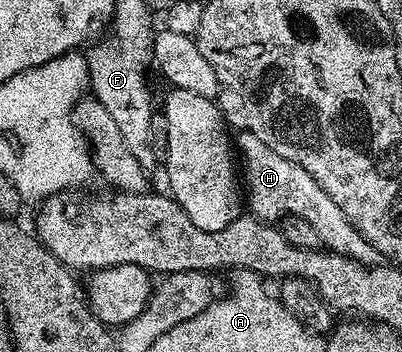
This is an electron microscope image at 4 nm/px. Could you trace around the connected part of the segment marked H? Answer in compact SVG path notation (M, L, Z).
M250 132L236 133L235 148L239 153L240 163L241 160L245 163L243 192L247 197L247 208L256 219L277 222L282 216L298 216L303 218L303 222L311 222L315 234L319 234L322 245L328 251L337 252L340 256L346 256L366 266L376 265L380 261L381 257L374 247L359 234L359 230L355 230L343 210L339 210L339 206L331 202L327 190L323 190L323 186L319 186L319 182L315 182L315 178L311 178L311 174L307 174L303 166L283 158L283 154L275 154L275 150L267 146L267 142L255 138L255 134Z

